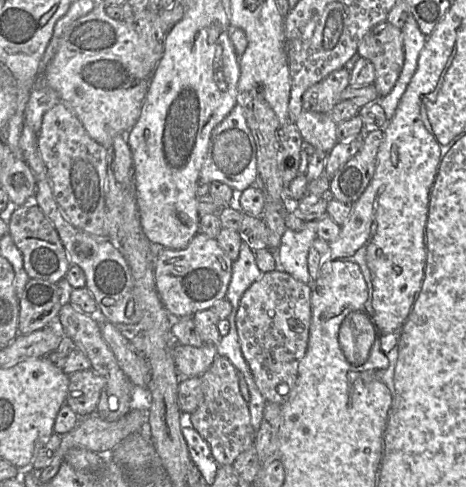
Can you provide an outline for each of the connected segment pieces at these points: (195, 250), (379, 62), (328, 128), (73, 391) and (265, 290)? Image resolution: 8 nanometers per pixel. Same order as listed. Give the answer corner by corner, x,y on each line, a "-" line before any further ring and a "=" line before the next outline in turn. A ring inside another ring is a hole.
198,232
182,250
163,248
154,261
156,289
162,304
173,317
191,317
226,297
233,261
214,238
=
387,20
377,24
361,39
357,53
375,67
373,84
379,98
390,93
404,65
402,29
=
302,111
295,125
302,139
316,150
330,152
337,140
337,124
328,113
=
92,368
69,375
66,396
68,406
78,415
85,416
96,411
104,379
=
285,271
263,273
243,293
236,313
241,352
267,402
284,405
293,395
311,323
311,286

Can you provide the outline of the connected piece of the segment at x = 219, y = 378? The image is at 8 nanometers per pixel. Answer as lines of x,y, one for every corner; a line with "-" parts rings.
216,355
209,369
201,376
203,399
195,411
184,419
189,423
209,444
212,455
219,466
232,465
239,454
254,446
256,431
252,427
249,404
240,392
238,371
226,357

